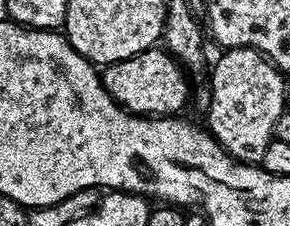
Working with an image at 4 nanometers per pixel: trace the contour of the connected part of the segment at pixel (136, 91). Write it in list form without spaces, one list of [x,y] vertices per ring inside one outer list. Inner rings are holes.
[[[159,46],[145,49],[124,61],[113,61],[102,69],[101,75],[108,94],[137,116],[173,116],[182,113],[187,102],[188,77],[179,61]]]

